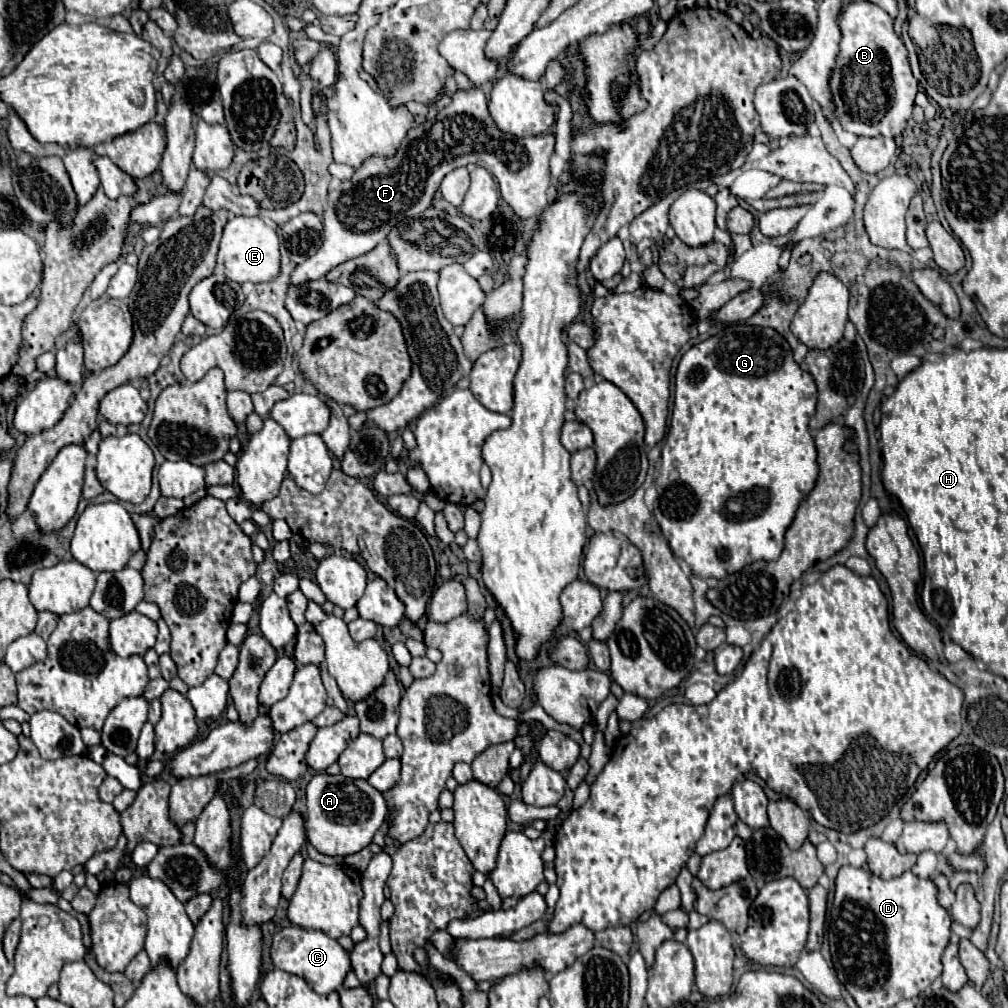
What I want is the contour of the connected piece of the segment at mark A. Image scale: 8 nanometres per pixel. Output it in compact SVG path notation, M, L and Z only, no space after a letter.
M317 774L307 784L307 838L327 856L349 856L373 842L387 814L387 802L367 780L351 780L329 774Z

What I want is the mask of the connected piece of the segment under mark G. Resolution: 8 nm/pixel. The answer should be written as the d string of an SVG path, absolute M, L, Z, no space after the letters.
M729 324L715 336L711 336L705 342L695 344L679 362L677 374L675 374L675 400L673 400L673 412L671 412L671 424L669 432L663 444L661 452L661 466L655 478L655 490L657 490L657 500L653 506L655 520L659 522L663 534L667 536L669 548L673 554L683 560L691 572L699 578L725 578L733 572L739 572L743 566L757 562L757 560L777 560L781 550L783 550L783 534L787 526L791 524L795 510L799 502L803 500L805 494L811 492L817 480L817 450L815 442L809 434L809 420L815 414L815 404L817 404L817 386L811 378L811 374L803 372L795 360L791 346L787 340L771 330L771 328L761 328L761 326L747 326L747 324Z

